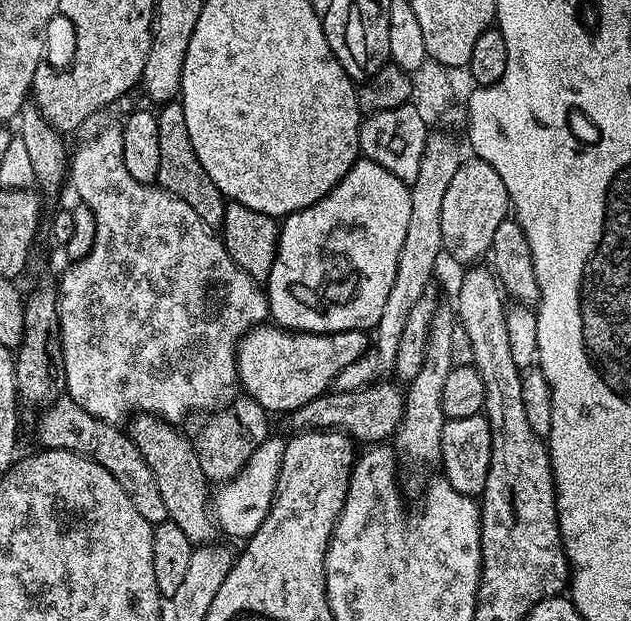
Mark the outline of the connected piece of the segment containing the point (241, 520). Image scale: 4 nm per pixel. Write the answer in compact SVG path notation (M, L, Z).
M271 437L264 440L254 450L252 457L248 457L244 469L240 469L237 477L221 484L213 492L212 514L216 520L217 530L221 534L223 531L224 534L231 535L234 539L245 541L256 533L256 529L260 529L276 489L283 446L281 438L278 440L277 437Z

